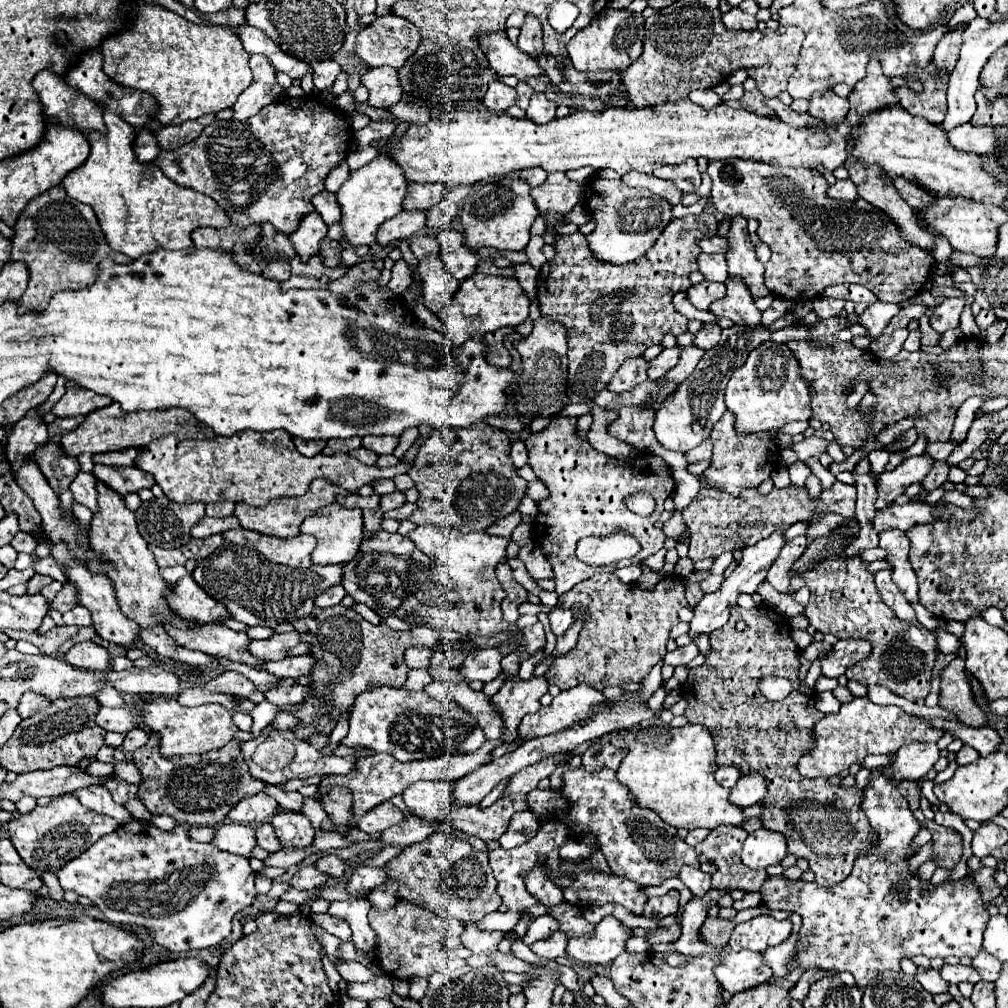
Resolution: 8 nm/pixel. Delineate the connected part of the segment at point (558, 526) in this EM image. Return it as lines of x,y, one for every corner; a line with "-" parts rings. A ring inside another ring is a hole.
573,417
553,419
543,431
529,433
525,445
529,449
529,465
551,491
549,499
537,505
539,515
535,523
545,529
541,535
541,547
553,567
557,595
563,595
577,583
589,579
589,565
577,561
575,557
575,545
581,537
605,537
617,531
629,533
641,545
641,551
631,559
631,563
643,561
663,547
665,533
659,529
659,515
663,511
663,501
675,487
675,481
661,457
643,455
635,461
619,461
617,465
611,465
607,455
595,451
585,439
577,439
-
643,491
651,493
655,499
655,511
649,517
641,517
629,511
625,505
625,497

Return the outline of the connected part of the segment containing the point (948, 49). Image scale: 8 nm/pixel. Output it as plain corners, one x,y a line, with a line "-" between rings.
961,25
959,29
949,29
945,33
945,37
939,41
937,49
935,49
935,65
937,69
947,69
947,71
953,71
955,63
957,63
957,57
959,57
959,49
961,49
961,43
963,43
963,29
967,25

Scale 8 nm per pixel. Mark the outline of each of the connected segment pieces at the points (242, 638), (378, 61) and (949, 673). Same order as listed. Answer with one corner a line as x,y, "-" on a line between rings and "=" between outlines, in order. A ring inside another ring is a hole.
191,623
193,629
189,631
179,631
175,627
165,627
165,631
183,647
193,649
193,651
201,651
213,657
225,657
229,661
237,661
237,663
245,663
251,667
259,667
265,661
259,661
257,657
253,657
247,649
249,645
249,637
247,633
237,633
231,631
225,625
219,623
211,623
211,625
195,625
=
385,15
385,17
379,17
371,25
361,29
361,33
357,35
355,51
369,67
389,65
393,69
401,69
405,65
405,61
419,47
419,39
421,39
419,37
419,29
415,29
413,23
409,23
407,19
397,17
397,15
=
955,657
941,673
941,707
953,711
965,725
989,725
987,713
977,705
971,683
963,673
963,659

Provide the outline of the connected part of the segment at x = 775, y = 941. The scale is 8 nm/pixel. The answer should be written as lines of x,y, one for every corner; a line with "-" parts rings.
759,915
751,921
737,923
729,947
733,951
749,949
749,951
765,951
767,947
775,947
783,943
791,935
791,921
777,921
771,915

